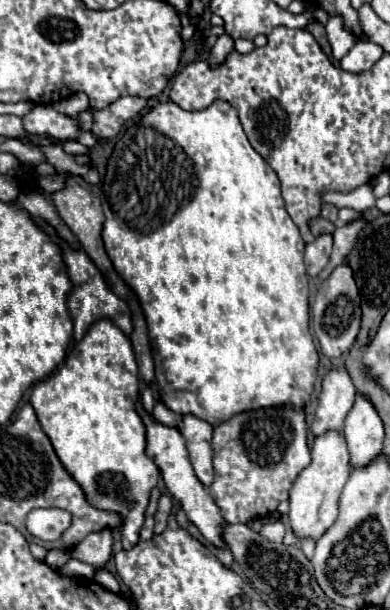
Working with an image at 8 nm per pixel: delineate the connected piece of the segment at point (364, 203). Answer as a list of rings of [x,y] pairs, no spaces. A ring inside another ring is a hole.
[[[362,185],[350,193],[336,193],[336,191],[328,191],[324,193],[324,203],[332,203],[336,205],[338,209],[342,207],[350,207],[350,209],[356,209],[356,211],[366,211],[370,207],[374,207],[374,193],[372,193],[372,185]]]

